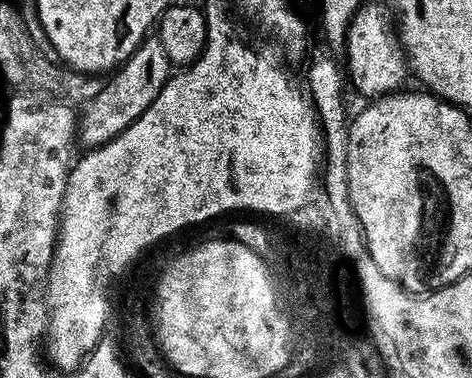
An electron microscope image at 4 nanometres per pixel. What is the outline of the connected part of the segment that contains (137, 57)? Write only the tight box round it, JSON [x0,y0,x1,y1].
[80,36,171,148]

